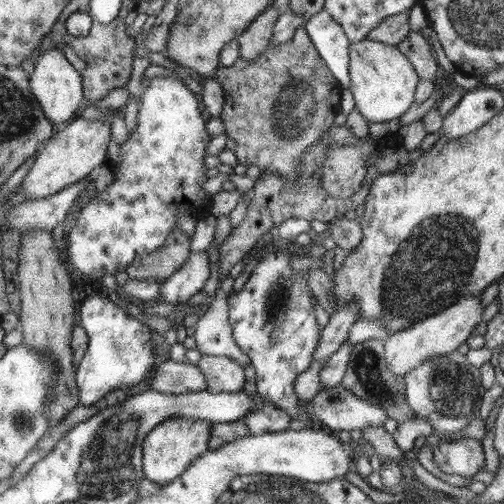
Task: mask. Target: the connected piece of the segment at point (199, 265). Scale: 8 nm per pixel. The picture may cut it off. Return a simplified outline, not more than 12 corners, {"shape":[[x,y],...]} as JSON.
{"shape":[[191,252],[160,285],[164,302],[182,305],[210,278],[208,255]]}

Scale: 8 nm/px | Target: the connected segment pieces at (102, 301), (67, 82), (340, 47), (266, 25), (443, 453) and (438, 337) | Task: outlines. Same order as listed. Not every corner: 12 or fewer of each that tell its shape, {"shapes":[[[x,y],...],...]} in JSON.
{"shapes":[[[100,295],[80,306],[88,335],[79,405],[154,371],[152,331]],[[60,50],[36,58],[29,87],[61,128],[87,104]],[[322,10],[302,26],[342,88],[349,88],[350,42]],[[268,5],[237,39],[240,58],[268,50],[278,9]],[[447,439],[433,446],[443,473],[474,478],[485,470],[482,443]],[[481,294],[384,339],[402,382],[427,358],[456,351],[482,320]]]}

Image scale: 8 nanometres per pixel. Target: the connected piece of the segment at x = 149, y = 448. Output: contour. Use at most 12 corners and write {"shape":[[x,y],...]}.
{"shape":[[169,418],[141,444],[143,474],[174,481],[209,450],[210,426]]}

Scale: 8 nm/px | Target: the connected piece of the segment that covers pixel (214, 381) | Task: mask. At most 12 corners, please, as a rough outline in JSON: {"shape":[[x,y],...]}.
{"shape":[[203,355],[207,392],[244,392],[244,368],[227,356]]}

